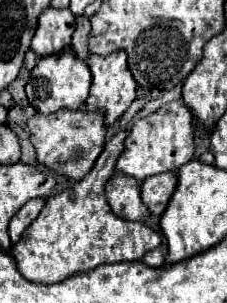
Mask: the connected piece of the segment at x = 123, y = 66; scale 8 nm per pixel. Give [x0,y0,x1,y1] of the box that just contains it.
[85,51,137,125]

